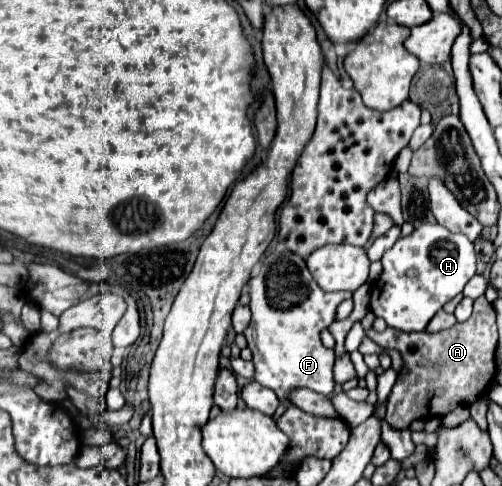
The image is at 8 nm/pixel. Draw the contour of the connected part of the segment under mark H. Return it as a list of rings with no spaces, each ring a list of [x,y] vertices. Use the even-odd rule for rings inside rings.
[[[422,224],[410,236],[402,236],[390,250],[382,256],[384,270],[380,278],[372,284],[370,310],[384,318],[388,326],[402,332],[420,332],[432,320],[432,316],[456,294],[462,292],[464,284],[476,274],[476,254],[474,244],[464,234],[454,234],[440,224]]]

